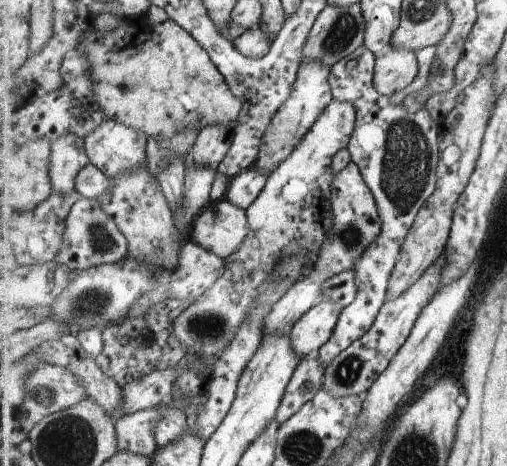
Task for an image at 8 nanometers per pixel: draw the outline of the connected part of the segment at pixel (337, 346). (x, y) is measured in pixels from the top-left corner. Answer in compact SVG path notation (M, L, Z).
M364 45L361 46L349 56L349 61L345 65L337 65L343 67L343 73L355 73L355 77L361 81L361 89L333 89L333 99L357 105L357 129L353 133L349 151L376 197L376 204L380 209L382 234L372 243L367 253L357 260L354 267L358 285L356 300L339 312L330 340L319 351L319 358L326 363L326 369L340 353L351 347L372 328L381 308L388 300L388 285L392 271L399 263L404 241L420 209L436 191L441 126L426 107L417 113L410 112L404 106L404 101L393 105L389 96L374 88L377 60L376 54Z

